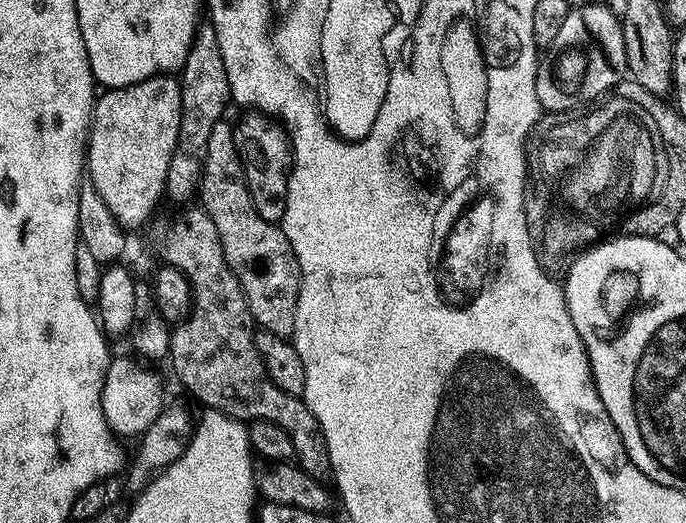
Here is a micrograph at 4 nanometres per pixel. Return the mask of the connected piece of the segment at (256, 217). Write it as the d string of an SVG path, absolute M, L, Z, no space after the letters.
M227 119L219 120L210 134L200 175L199 203L214 226L218 226L222 254L226 254L226 262L242 286L253 321L265 332L288 338L294 330L294 314L298 310L298 258L294 258L283 227L266 222L266 218L254 210L238 150L234 150L233 125L228 123Z

